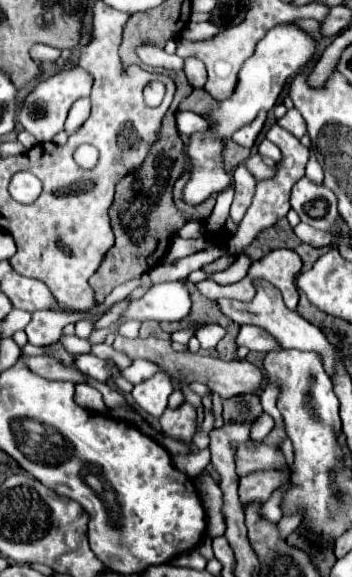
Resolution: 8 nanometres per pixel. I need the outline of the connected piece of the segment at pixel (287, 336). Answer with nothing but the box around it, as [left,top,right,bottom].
[220,280,334,376]

